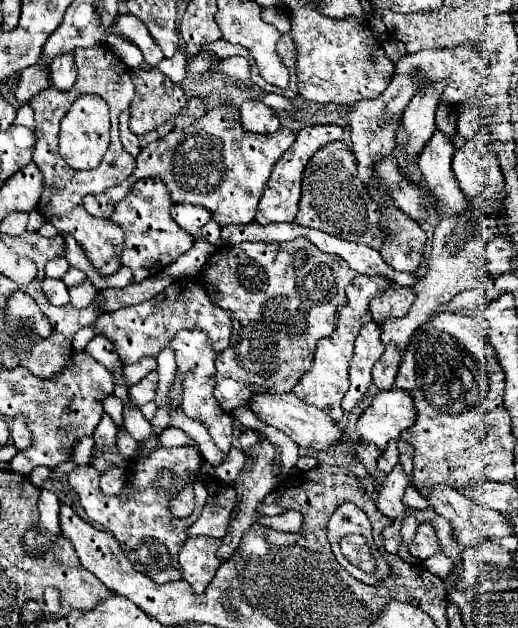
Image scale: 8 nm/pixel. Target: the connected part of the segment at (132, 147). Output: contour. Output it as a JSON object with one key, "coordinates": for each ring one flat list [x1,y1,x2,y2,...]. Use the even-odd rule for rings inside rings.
{"coordinates":[[124,111,120,117,120,141,122,141,124,149,136,157,140,153,140,145,138,145,138,137,128,129,128,119,130,119,130,115,128,115,128,111]]}

